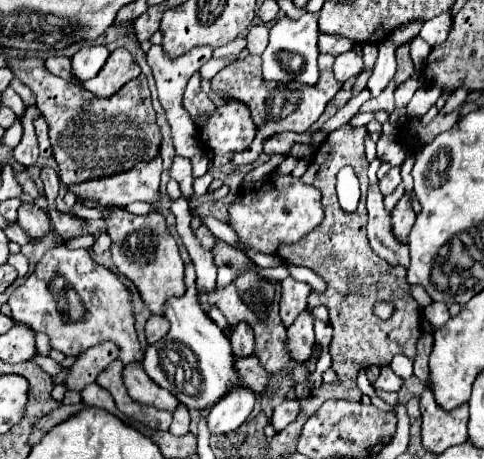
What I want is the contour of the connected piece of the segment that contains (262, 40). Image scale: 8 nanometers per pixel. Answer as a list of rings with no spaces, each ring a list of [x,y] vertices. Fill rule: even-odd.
[[[263,25],[251,27],[247,37],[247,49],[250,54],[261,55],[269,41],[269,31]]]

